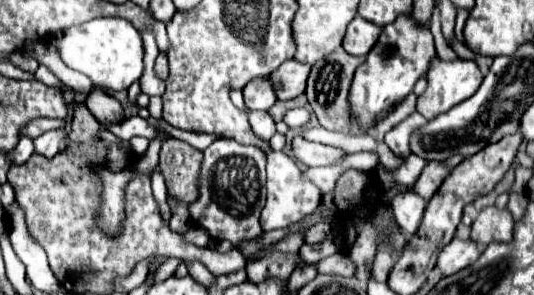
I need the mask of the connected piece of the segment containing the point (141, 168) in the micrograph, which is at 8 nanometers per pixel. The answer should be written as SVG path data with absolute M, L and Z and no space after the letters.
M152 140L150 142L150 148L144 156L138 158L138 172L144 172L144 174L152 174L154 166L158 164L158 152L160 152L160 146L162 146L162 140Z

